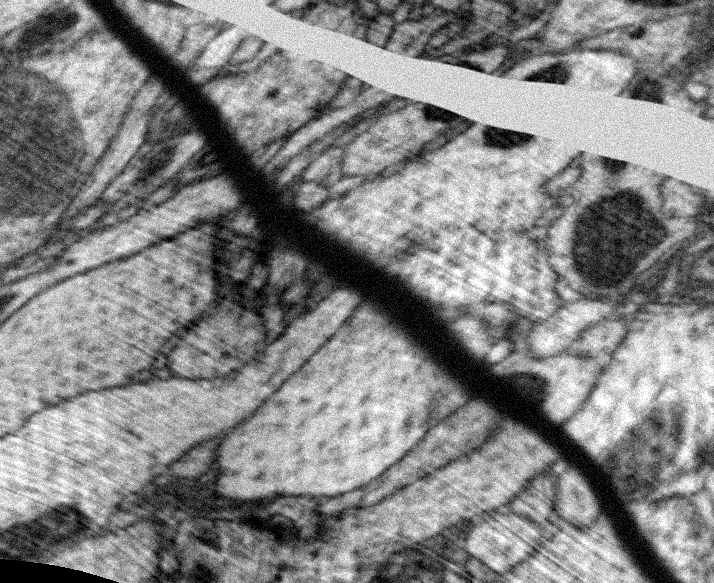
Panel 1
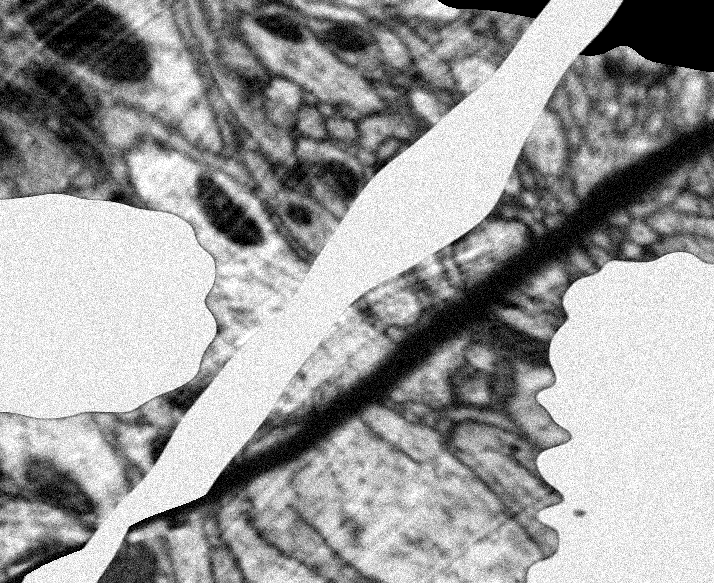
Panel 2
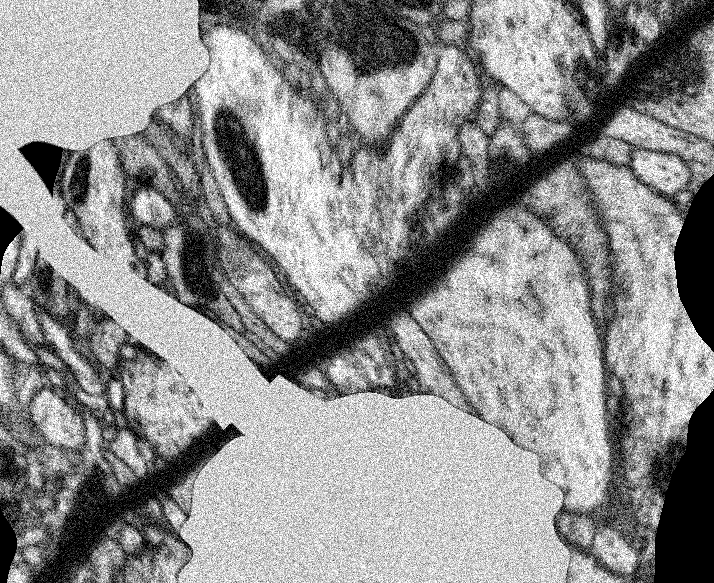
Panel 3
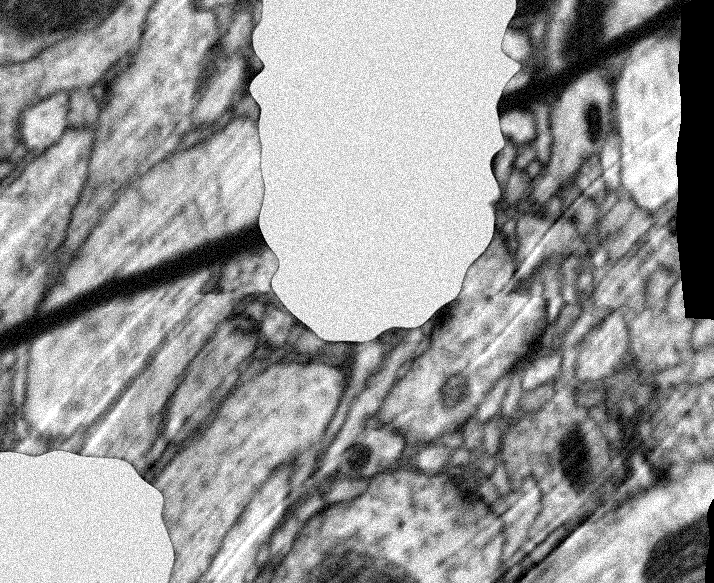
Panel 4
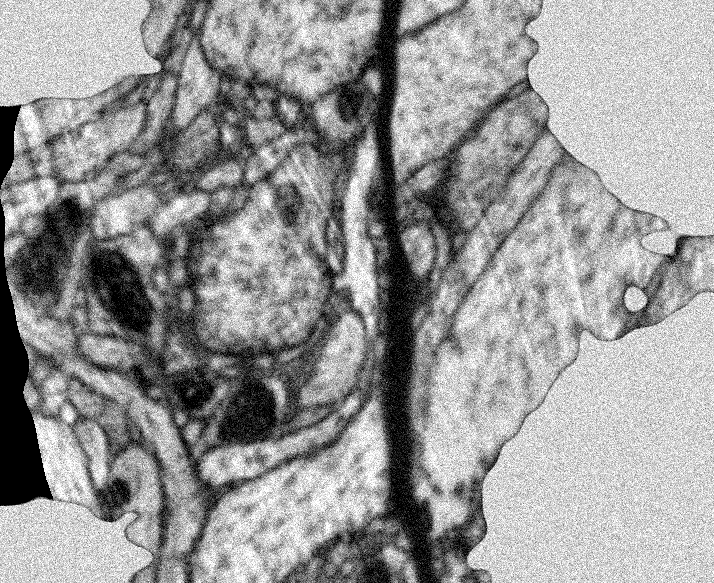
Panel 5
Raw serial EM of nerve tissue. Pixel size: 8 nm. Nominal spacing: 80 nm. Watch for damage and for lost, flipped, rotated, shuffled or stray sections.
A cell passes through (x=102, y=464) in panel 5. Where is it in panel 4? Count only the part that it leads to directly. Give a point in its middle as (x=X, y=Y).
(x=609, y=156)

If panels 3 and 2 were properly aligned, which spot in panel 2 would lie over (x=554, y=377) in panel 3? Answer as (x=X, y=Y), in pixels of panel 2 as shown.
(x=445, y=560)

